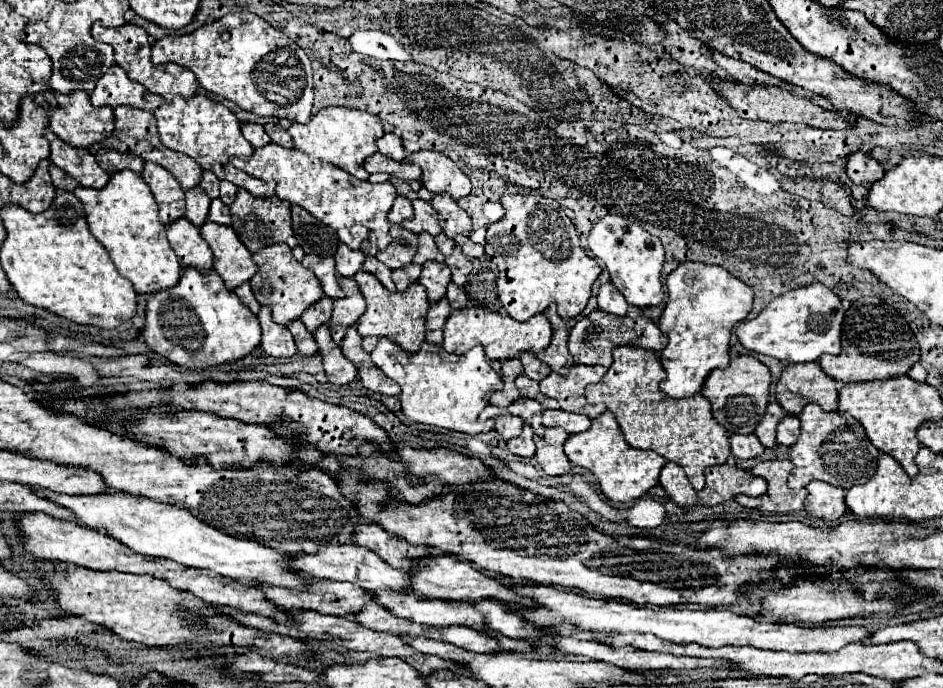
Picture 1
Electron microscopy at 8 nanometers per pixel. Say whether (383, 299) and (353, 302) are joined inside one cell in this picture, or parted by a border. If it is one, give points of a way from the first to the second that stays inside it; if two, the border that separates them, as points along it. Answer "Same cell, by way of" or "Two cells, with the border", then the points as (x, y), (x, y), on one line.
Two cells, with the border (354, 278), (367, 301), (367, 311), (359, 318), (356, 326)

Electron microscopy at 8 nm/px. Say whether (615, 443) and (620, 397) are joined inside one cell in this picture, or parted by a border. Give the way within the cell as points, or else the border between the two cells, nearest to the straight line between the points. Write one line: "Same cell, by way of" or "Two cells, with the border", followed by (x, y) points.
Two cells, with the border (606, 411), (613, 413), (627, 444), (631, 448), (657, 452), (657, 454), (660, 454), (668, 461)

